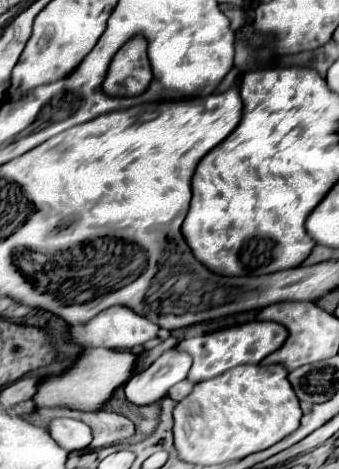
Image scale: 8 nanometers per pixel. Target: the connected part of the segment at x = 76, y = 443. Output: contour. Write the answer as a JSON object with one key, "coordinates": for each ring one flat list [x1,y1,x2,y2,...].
{"coordinates":[[53,419,49,425,49,433,61,447,67,451,87,449,91,445,91,427,77,419]]}

